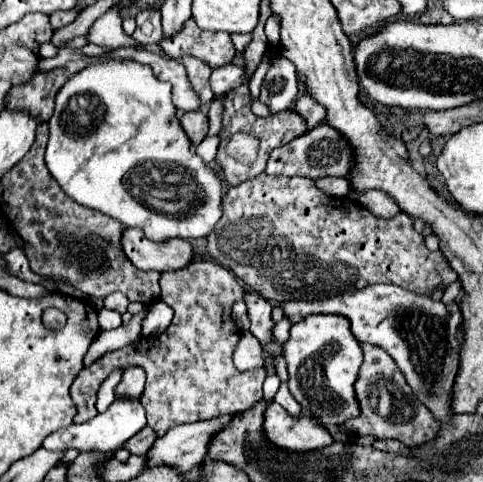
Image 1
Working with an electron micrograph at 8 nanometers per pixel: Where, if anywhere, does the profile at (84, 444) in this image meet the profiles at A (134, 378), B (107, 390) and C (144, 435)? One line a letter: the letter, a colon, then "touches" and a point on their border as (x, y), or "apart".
A: touches (128, 399)
B: touches (108, 407)
C: touches (134, 435)

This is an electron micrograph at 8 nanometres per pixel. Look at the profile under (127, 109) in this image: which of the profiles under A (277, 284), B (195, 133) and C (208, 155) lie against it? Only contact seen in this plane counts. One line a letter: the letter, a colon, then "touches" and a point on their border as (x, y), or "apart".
A: touches (220, 217)
B: touches (185, 133)
C: touches (200, 157)

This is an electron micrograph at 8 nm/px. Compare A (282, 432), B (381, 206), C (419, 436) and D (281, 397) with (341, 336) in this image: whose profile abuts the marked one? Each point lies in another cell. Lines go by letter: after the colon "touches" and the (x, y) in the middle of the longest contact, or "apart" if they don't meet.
A: touches (327, 431)
B: apart
C: touches (355, 393)
D: touches (294, 397)

